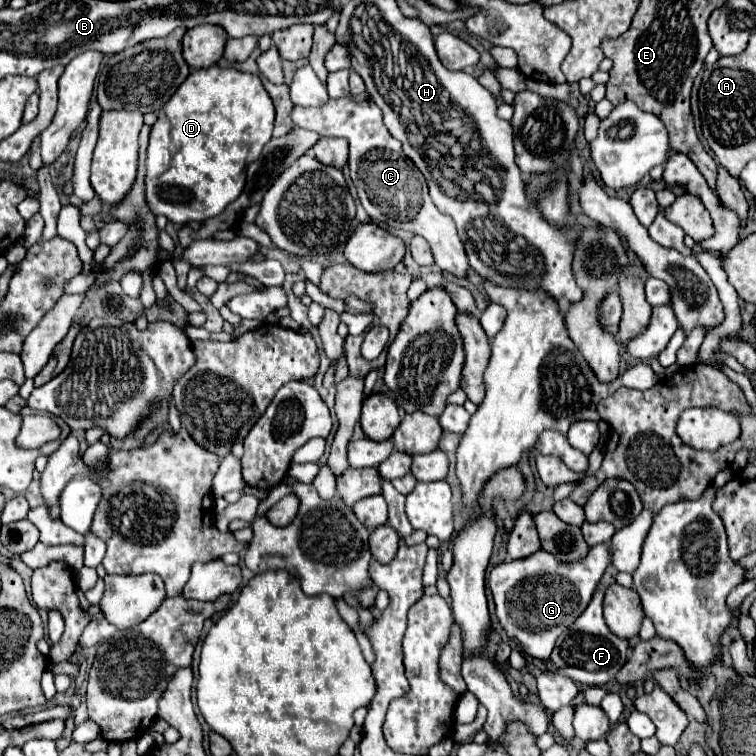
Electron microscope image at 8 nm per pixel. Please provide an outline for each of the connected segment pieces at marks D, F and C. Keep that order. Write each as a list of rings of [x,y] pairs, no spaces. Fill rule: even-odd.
[[[221,67],[193,71],[173,93],[171,101],[159,109],[159,119],[151,129],[145,175],[145,193],[151,211],[155,215],[165,215],[171,223],[179,225],[189,221],[203,223],[223,213],[223,209],[241,195],[247,165],[261,155],[263,145],[271,139],[273,119],[275,109],[271,97],[257,75]]]
[[[599,585],[591,603],[587,605],[587,609],[577,617],[577,621],[571,625],[569,629],[569,635],[563,639],[559,637],[557,643],[555,643],[555,649],[551,653],[551,663],[563,671],[567,677],[571,677],[575,683],[579,685],[589,685],[589,687],[601,687],[609,681],[615,679],[617,671],[625,665],[627,661],[627,653],[629,653],[629,641],[627,639],[621,639],[617,637],[615,633],[609,631],[609,627],[605,625],[605,619],[603,619],[603,611],[601,611],[601,605],[603,605],[603,593],[605,593],[605,587]]]
[[[349,95],[343,99],[329,99],[323,107],[293,107],[291,119],[297,127],[317,131],[325,137],[345,137],[349,141],[349,173],[357,187],[361,205],[379,225],[405,229],[427,239],[435,265],[457,279],[465,279],[469,261],[463,241],[457,235],[451,217],[441,213],[429,197],[427,183],[413,161],[403,153],[401,143],[391,137],[381,119],[381,109],[367,95]]]

